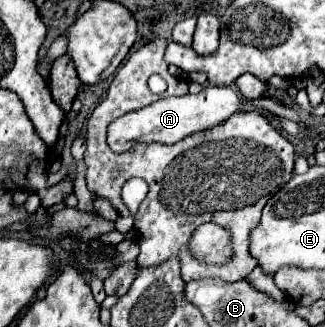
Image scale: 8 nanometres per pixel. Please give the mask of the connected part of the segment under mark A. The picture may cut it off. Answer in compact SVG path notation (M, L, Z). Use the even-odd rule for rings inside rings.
M208 85L204 87L200 93L192 95L184 95L184 97L166 97L166 99L158 99L156 103L140 109L140 111L132 111L126 113L124 117L116 119L114 123L110 123L108 127L108 145L112 151L122 153L126 149L130 149L134 143L144 141L144 143L176 143L192 133L198 131L206 131L210 127L222 125L224 119L230 119L234 113L240 111L242 107L242 97L238 95L234 85L228 87L218 87L218 85Z

